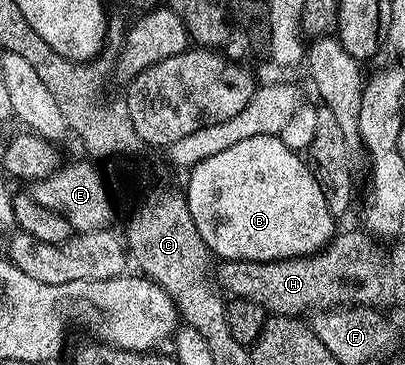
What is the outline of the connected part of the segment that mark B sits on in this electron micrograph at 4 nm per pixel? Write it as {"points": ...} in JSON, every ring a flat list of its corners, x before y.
{"points":[[276,134,251,136,251,140,239,140,239,144,231,144,231,148,225,149,224,152,218,152,216,156,207,156,207,160,192,166,188,174,189,183,183,186,185,203,191,212,191,220,195,220,195,228,199,232,199,236,203,236,207,248,218,259,230,262,235,260,270,262,284,258,302,258,304,254,316,254,317,251,325,249,335,237,335,229,333,230,335,216,327,208,327,200,323,196,321,185,317,183,317,177,313,174,308,161,298,151,287,148,287,144,283,144,283,140]]}

